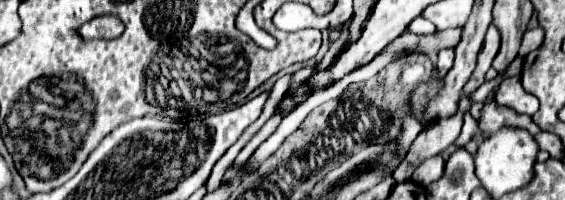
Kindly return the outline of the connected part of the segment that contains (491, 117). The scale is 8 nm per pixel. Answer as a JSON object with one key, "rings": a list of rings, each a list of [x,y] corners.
{"rings":[[[493,103],[483,107],[483,117],[479,121],[479,129],[485,133],[495,133],[503,127],[519,127],[529,131],[531,135],[537,135],[541,129],[531,121],[529,115],[521,115],[509,107],[499,107]]]}

